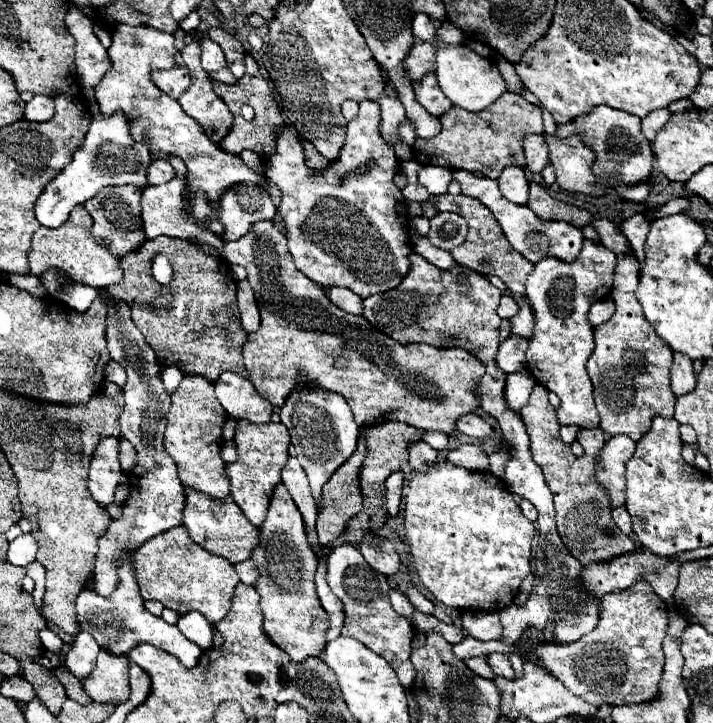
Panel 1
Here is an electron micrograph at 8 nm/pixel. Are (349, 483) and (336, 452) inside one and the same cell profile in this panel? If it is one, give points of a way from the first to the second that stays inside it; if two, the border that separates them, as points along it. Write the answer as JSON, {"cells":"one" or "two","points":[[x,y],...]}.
{"cells":"two","points":[[319,506],[321,506],[322,487],[340,468],[340,465],[343,465],[352,456],[352,453],[356,452],[357,442],[362,433]]}

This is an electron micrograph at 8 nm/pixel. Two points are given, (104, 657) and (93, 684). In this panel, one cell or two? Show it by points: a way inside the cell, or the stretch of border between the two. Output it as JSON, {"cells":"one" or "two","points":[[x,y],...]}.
{"cells":"one","points":[[107,674]]}

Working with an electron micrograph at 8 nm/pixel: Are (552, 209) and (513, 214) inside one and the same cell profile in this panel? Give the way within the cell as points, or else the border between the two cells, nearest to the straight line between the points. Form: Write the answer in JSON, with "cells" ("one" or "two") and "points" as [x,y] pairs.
{"cells":"two","points":[[526,205],[538,217],[541,217],[546,221],[565,221],[566,223],[572,224],[574,225],[574,227],[578,227],[578,229],[582,230]]}

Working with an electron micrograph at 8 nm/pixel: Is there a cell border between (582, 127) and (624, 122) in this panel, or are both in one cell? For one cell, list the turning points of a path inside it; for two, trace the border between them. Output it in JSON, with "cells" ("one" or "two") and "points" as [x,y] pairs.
{"cells":"one","points":[[603,116]]}

